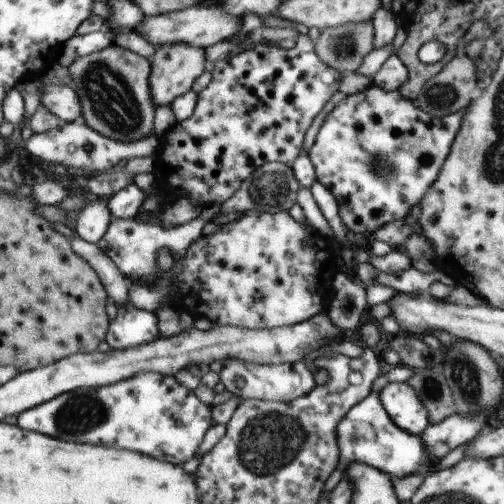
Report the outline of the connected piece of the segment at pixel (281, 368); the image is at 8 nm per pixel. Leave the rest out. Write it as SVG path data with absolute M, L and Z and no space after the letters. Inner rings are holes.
M228 360L222 363L218 377L223 383L224 390L231 396L243 399L261 399L264 401L285 403L305 396L316 385L312 372L309 372L301 361L293 364L281 363L280 365L256 365Z

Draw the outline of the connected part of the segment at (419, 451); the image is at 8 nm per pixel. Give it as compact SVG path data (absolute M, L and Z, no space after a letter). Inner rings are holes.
M371 391L365 399L354 404L346 415L338 422L337 426L339 445L339 464L335 476L327 480L327 488L323 488L323 496L326 497L343 476L344 468L351 463L365 463L379 469L393 478L403 478L409 474L429 476L435 472L437 464L435 458L426 449L420 436L412 435L400 429L390 416L378 397L378 392Z

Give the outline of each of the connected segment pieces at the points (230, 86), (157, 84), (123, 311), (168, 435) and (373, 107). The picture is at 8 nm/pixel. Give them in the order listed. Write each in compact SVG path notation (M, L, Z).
M298 34L294 38L295 46L293 48L283 49L275 46L275 43L257 43L243 52L233 53L231 56L217 59L210 70L211 79L208 85L196 94L196 103L192 115L188 119L177 121L169 130L164 132L159 141L159 155L161 164L166 168L167 175L161 183L166 192L172 192L174 189L183 189L187 192L187 197L198 200L203 206L214 202L227 202L227 199L239 188L239 185L255 168L259 168L262 164L280 162L281 164L290 165L299 156L301 150L301 140L305 130L311 126L311 120L315 118L315 114L323 108L323 104L333 96L333 92L337 90L337 80L340 80L340 74L335 69L329 68L326 64L315 56L312 41L306 34Z
M185 43L157 47L148 59L150 62L148 80L155 107L170 104L174 98L191 90L195 78L206 70L204 49Z
M128 302L124 307L117 307L115 320L110 324L105 341L111 349L121 350L151 342L160 336L157 321L155 314L136 309Z
M142 372L116 383L56 396L16 415L19 428L43 432L57 440L127 448L182 464L193 458L205 430L213 424L210 408L174 377Z
M373 84L361 92L339 97L333 109L324 117L306 155L313 162L318 183L336 198L342 223L353 232L371 236L384 224L405 218L409 208L419 204L427 188L436 179L453 146L463 114L464 109L438 120L413 106L398 90L387 91Z

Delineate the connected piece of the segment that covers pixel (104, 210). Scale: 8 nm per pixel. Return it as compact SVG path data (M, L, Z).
M89 198L77 213L74 232L88 243L96 243L106 231L112 214L106 199Z

